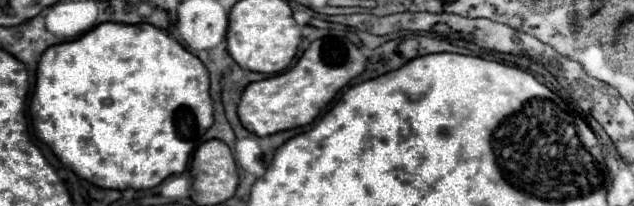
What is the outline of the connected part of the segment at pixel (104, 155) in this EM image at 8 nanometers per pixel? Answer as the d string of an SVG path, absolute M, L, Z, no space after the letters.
M103 22L95 28L91 28L89 32L85 32L83 36L79 36L79 38L49 46L43 52L43 56L39 60L39 68L37 68L35 94L33 94L31 104L29 104L29 114L33 118L35 136L41 142L49 144L49 148L63 162L63 166L73 170L83 180L89 180L91 184L95 184L99 188L115 188L115 190L155 188L165 178L169 178L171 174L181 174L187 168L191 152L197 148L197 144L203 140L207 128L213 124L213 102L209 98L209 72L197 56L187 52L177 40L173 40L165 30L161 30L157 26L151 26L147 22L143 22L143 24Z

